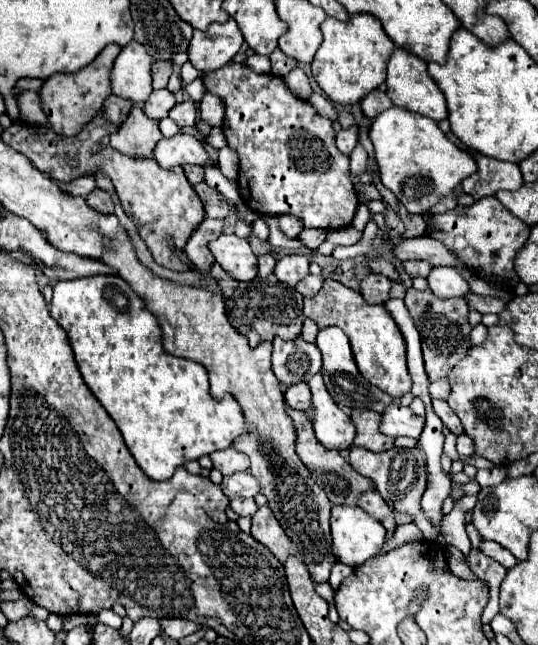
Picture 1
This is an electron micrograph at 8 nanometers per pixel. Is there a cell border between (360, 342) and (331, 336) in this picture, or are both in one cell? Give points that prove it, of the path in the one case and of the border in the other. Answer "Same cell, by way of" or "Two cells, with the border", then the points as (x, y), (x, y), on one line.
Two cells, with the border (320, 330), (326, 326), (335, 326), (342, 329), (349, 338), (353, 357), (360, 374), (372, 386), (388, 393), (397, 401)

